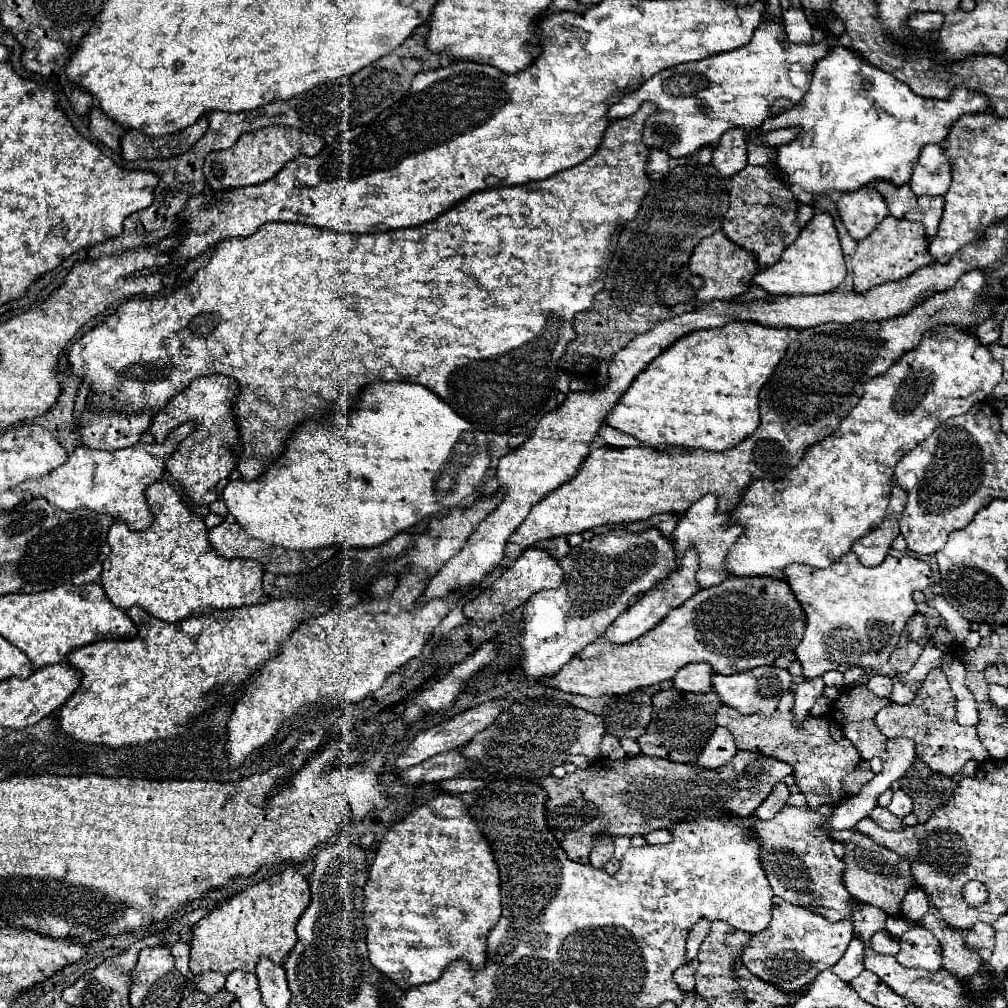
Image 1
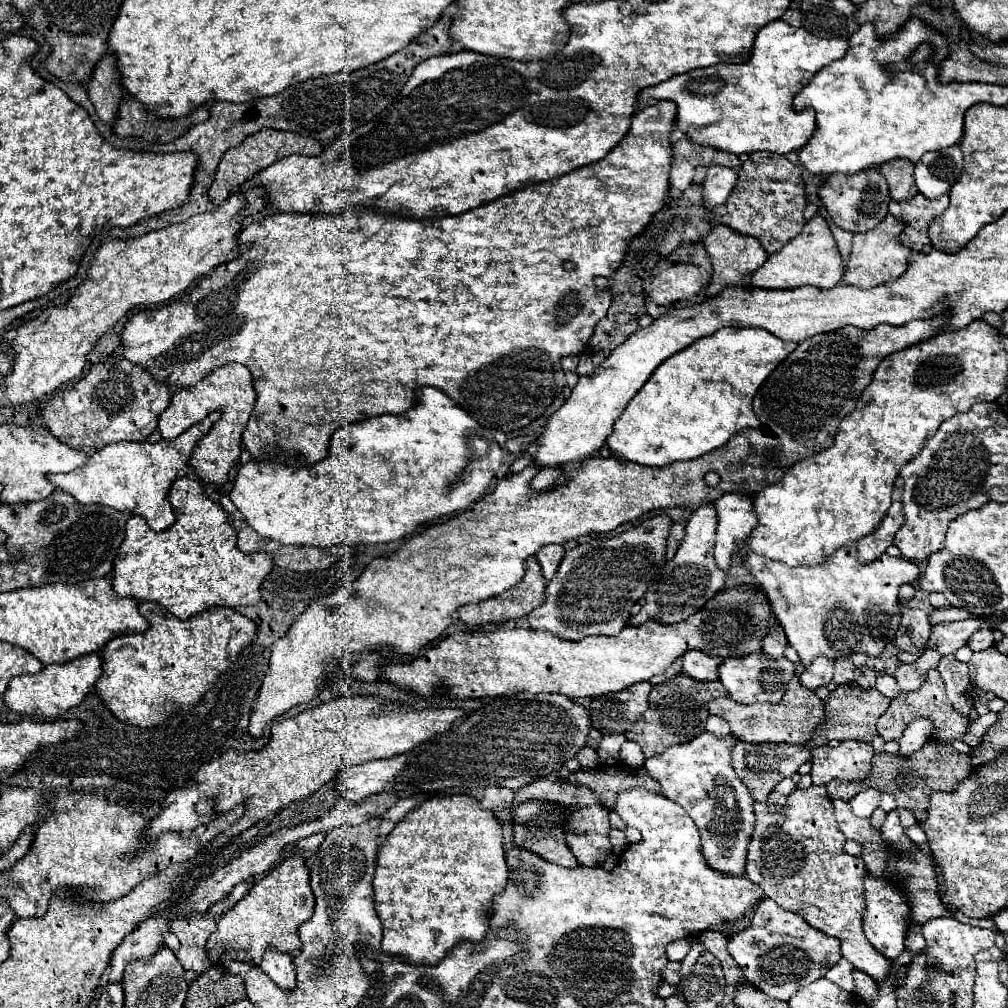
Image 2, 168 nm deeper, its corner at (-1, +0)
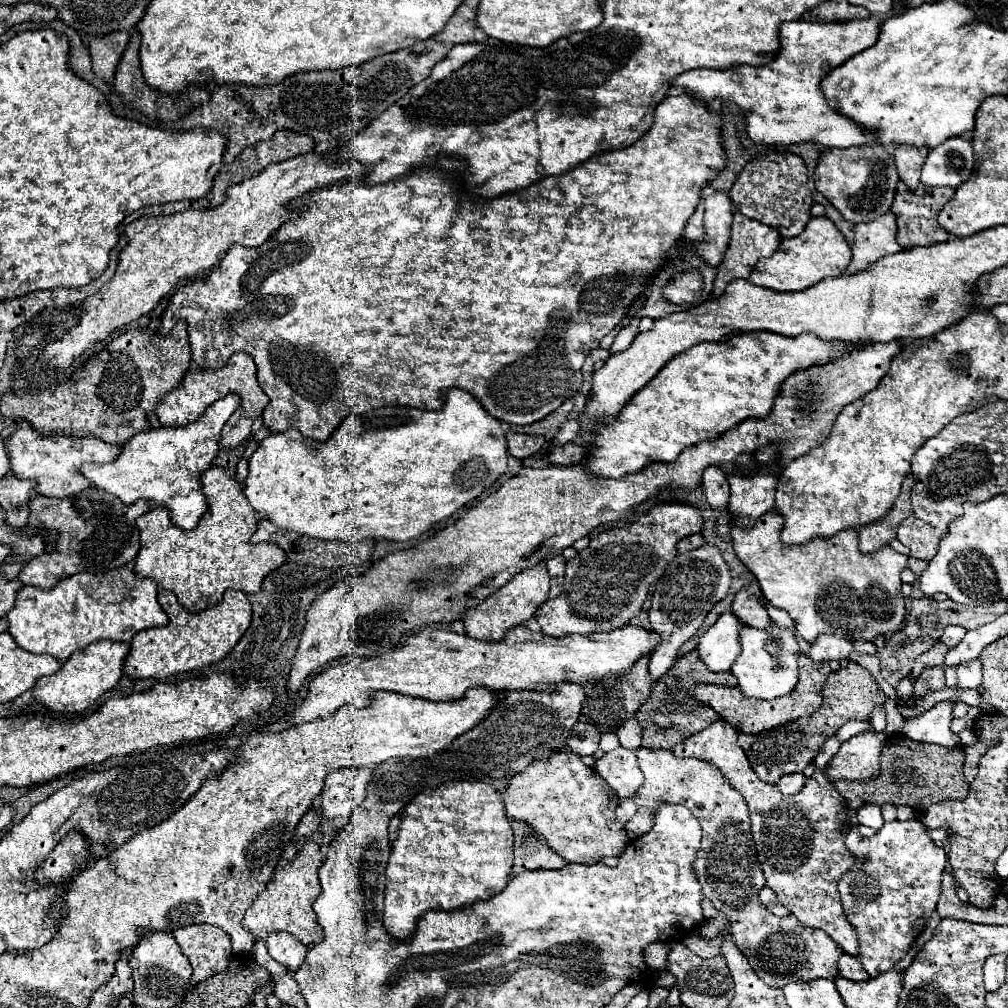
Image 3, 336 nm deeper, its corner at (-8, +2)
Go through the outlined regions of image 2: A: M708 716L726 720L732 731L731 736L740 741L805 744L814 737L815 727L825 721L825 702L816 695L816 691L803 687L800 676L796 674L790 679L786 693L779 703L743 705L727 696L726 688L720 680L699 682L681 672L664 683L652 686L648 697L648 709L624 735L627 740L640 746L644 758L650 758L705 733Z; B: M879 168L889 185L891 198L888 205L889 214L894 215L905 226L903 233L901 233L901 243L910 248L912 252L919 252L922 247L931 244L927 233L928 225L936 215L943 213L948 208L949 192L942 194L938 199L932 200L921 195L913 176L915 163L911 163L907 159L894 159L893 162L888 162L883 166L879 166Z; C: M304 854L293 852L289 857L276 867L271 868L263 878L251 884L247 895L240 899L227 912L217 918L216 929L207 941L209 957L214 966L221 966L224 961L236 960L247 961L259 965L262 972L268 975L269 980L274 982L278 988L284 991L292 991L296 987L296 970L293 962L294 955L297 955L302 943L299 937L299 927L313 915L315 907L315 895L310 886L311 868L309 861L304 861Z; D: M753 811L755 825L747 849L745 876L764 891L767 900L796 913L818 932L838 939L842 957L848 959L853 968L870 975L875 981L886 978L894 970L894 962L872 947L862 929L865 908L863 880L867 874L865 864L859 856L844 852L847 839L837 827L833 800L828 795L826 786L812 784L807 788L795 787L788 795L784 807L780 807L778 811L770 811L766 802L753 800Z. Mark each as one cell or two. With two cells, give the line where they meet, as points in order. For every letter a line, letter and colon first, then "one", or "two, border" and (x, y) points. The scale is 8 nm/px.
A: two, border (726, 696), (715, 697), (707, 704), (707, 710), (710, 715)
B: two, border (918, 191), (907, 200), (891, 200)
C: two, border (293, 955), (270, 946), (263, 953), (259, 966)
D: one

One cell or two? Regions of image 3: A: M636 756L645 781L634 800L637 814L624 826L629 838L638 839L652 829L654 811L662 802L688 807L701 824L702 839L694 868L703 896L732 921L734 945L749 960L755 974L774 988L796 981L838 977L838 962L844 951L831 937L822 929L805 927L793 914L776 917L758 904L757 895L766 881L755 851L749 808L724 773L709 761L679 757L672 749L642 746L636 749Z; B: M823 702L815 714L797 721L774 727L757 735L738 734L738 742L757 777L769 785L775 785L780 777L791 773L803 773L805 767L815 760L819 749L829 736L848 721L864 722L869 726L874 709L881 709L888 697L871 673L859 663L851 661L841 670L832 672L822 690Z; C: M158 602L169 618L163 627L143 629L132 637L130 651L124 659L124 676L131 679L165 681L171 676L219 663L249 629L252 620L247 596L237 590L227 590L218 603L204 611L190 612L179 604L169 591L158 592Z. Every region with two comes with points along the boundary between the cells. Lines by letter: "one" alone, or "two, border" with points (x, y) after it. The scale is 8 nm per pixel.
A: one
B: one
C: one

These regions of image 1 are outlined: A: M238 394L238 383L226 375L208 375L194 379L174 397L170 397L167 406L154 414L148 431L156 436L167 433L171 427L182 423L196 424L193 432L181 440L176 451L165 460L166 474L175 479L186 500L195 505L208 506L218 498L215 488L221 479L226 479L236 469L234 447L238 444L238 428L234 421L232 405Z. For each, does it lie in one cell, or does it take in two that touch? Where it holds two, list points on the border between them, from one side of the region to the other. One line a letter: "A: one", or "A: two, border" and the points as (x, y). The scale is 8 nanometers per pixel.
A: one

